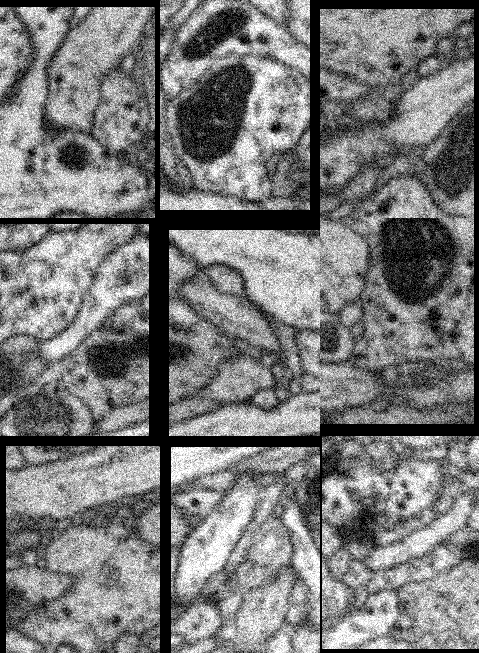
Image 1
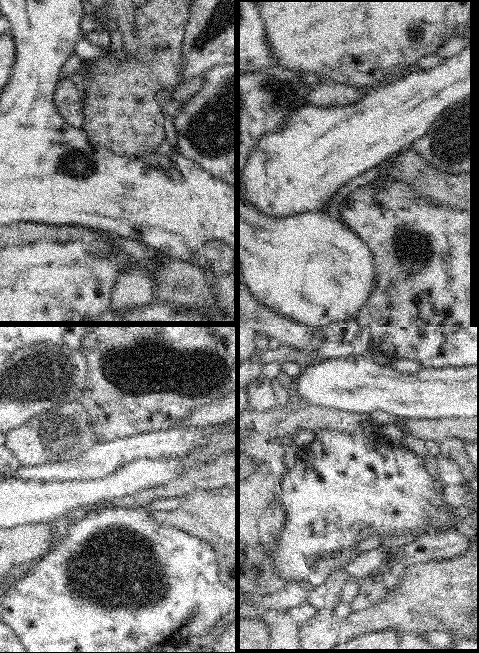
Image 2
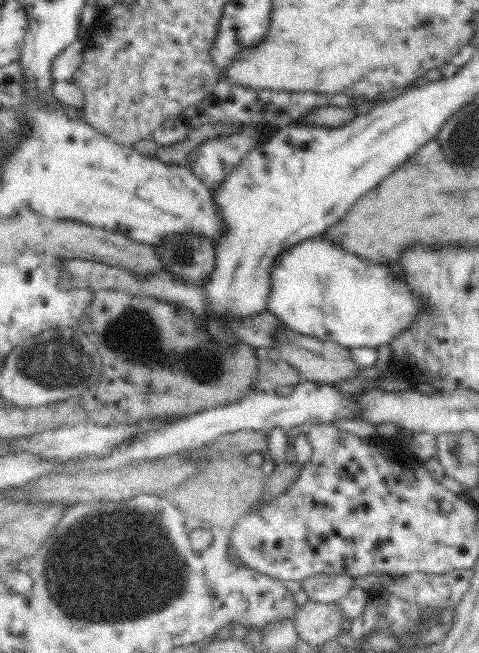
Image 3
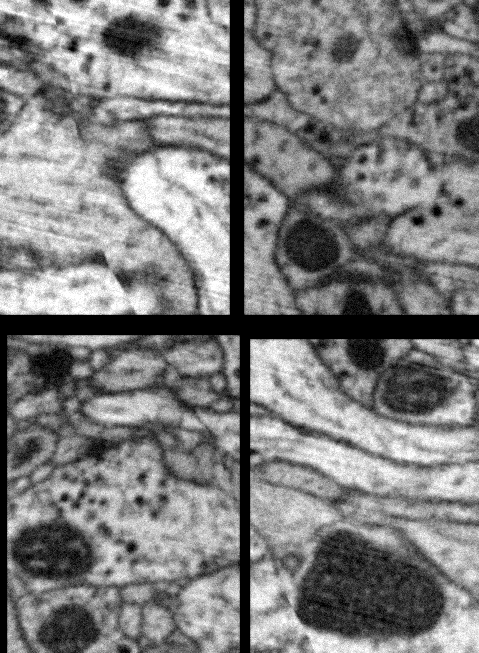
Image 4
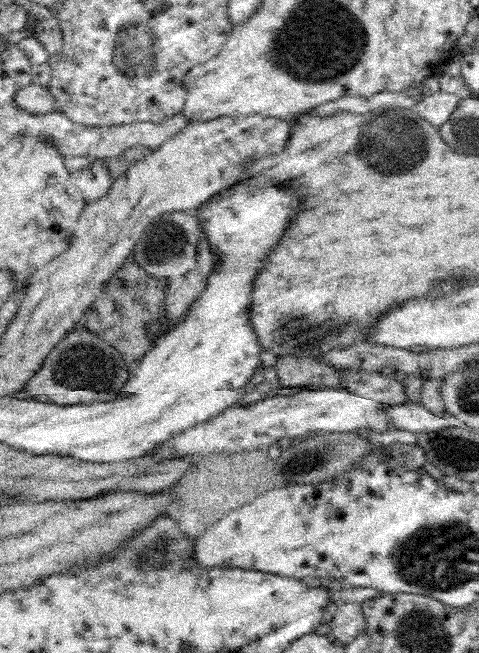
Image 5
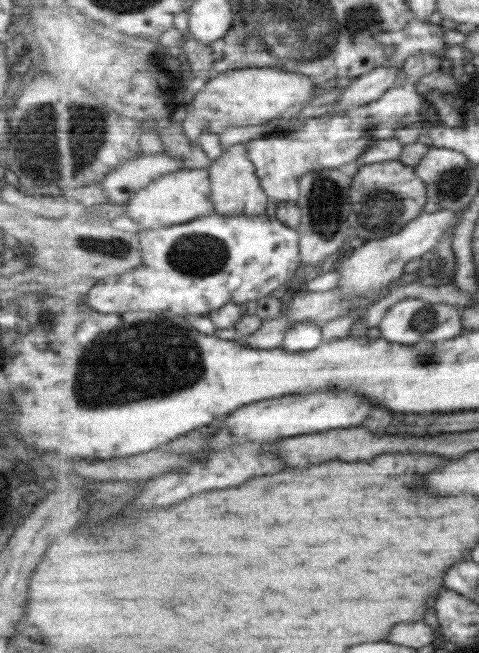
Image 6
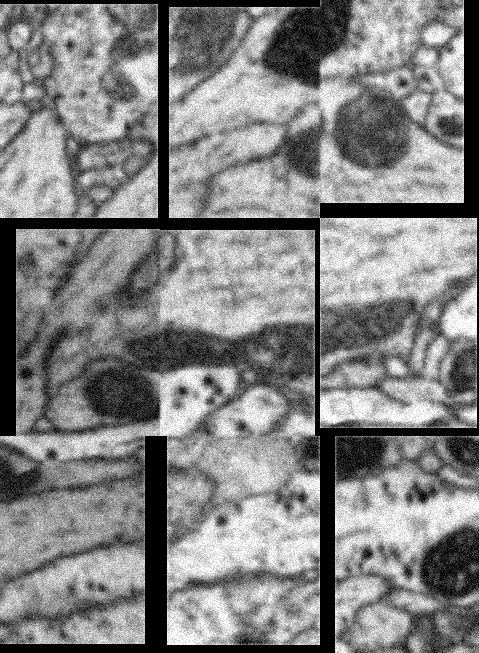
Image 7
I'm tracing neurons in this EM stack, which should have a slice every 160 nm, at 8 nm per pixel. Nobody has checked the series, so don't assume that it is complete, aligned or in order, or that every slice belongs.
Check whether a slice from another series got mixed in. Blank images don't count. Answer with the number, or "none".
6

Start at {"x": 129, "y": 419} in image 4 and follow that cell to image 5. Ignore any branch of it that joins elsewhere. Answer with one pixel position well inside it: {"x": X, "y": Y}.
{"x": 419, "y": 419}

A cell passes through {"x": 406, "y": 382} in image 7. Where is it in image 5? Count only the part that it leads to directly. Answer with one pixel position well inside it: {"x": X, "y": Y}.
{"x": 371, "y": 387}

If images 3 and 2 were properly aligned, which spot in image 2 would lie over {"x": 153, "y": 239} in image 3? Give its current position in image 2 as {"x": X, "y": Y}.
{"x": 172, "y": 252}

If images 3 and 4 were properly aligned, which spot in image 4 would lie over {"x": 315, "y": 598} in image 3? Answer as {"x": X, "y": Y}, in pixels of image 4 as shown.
{"x": 165, "y": 596}

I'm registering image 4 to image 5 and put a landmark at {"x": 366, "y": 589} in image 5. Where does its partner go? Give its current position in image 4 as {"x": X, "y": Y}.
{"x": 124, "y": 587}

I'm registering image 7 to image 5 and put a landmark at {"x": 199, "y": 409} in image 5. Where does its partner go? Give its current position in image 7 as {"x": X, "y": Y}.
{"x": 172, "y": 425}

